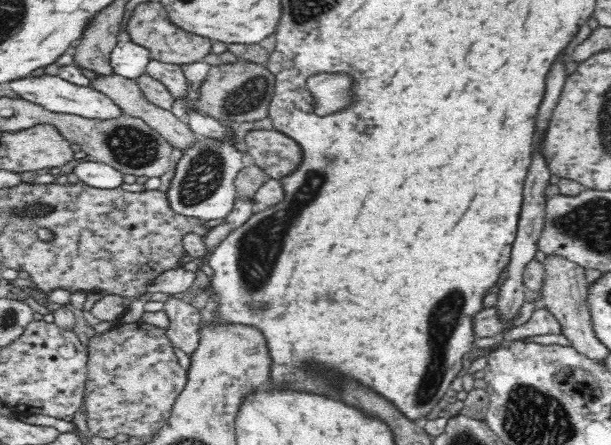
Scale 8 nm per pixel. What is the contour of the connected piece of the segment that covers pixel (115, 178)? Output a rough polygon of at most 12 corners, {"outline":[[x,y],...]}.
{"outline":[[86,161],[72,171],[86,185],[120,188],[124,174],[106,163]]}

